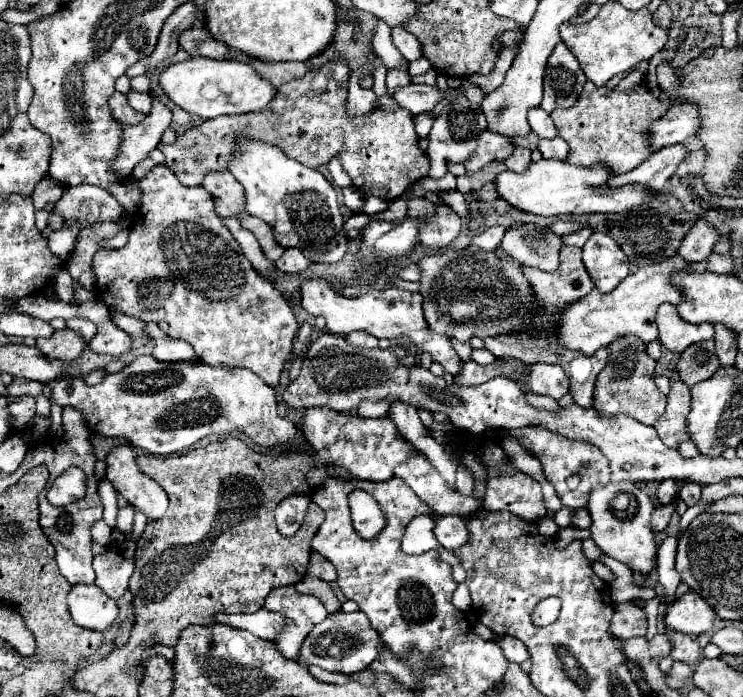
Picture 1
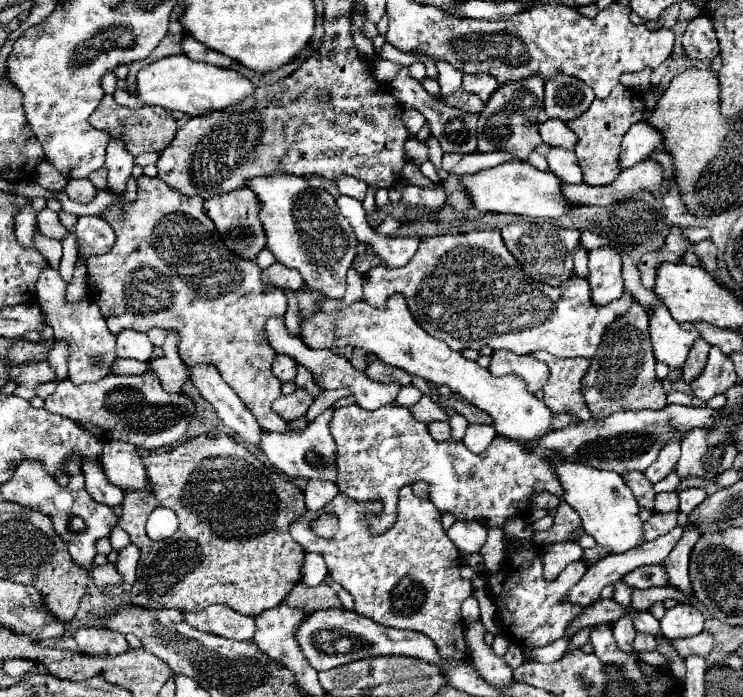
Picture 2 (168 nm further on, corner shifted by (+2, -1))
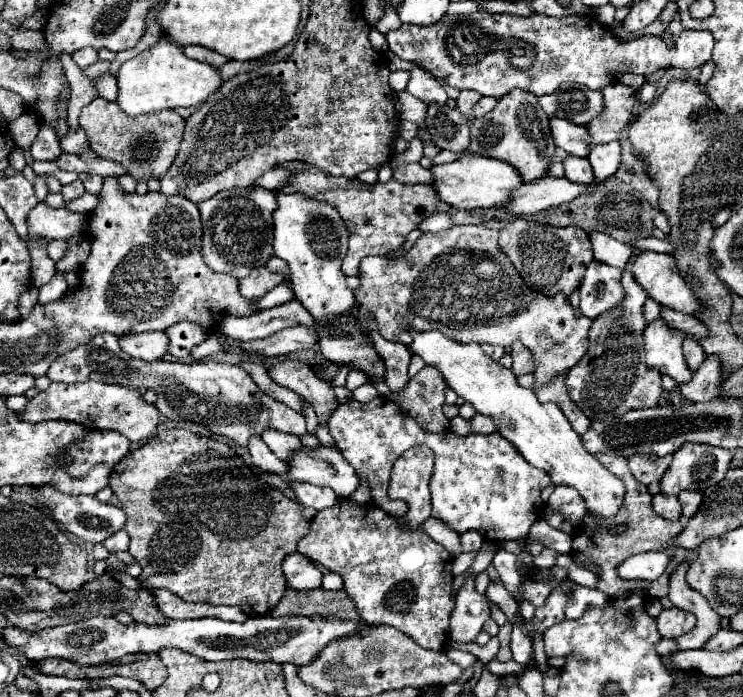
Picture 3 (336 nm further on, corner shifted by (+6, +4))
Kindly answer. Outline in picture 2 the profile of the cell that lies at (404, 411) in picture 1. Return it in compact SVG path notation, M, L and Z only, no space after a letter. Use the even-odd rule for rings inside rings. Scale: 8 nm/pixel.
M403 386L401 388L401 392L399 392L399 396L397 396L397 404L399 406L405 406L405 408L411 408L415 402L419 402L421 400L421 390L417 390L417 388L409 388L409 386Z

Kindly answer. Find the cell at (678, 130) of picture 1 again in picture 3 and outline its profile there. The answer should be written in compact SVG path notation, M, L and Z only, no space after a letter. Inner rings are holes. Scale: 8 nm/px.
M611 141L611 143L605 143L601 147L595 147L589 153L587 159L589 159L591 167L593 167L595 181L605 181L611 175L615 175L615 171L619 169L619 163L621 163L621 143L619 141Z

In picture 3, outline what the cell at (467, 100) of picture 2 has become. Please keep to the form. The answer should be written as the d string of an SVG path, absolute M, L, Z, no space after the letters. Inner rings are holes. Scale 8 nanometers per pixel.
M481 97L481 99L479 99L479 103L477 103L477 105L473 107L473 111L471 111L471 117L473 117L473 119L477 119L477 117L481 117L481 115L489 113L495 105L497 105L497 99L493 99L493 97Z

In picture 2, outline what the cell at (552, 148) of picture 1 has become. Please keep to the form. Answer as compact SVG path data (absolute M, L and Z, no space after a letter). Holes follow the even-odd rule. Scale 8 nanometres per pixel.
M551 148L547 162L549 162L551 172L555 172L555 176L561 178L561 182L567 182L567 184L583 182L581 166L579 166L575 152L565 152L563 148Z

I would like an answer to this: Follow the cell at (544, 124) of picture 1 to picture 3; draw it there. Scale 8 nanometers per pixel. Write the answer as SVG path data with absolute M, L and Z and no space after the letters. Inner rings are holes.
M553 117L549 121L551 125L551 137L553 137L553 143L557 147L561 147L563 151L567 151L569 155L577 155L577 157L585 157L587 155L587 131L585 127L581 125L573 125L565 119L559 119L559 117Z

